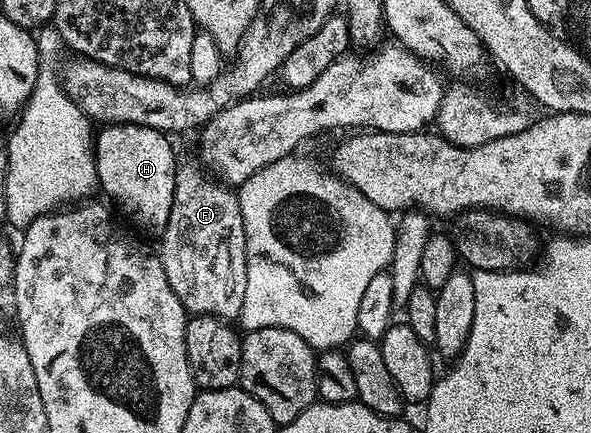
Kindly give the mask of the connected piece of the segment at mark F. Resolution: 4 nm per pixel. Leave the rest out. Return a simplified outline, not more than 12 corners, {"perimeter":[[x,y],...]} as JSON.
{"perimeter":[[178,162],[163,273],[193,315],[247,294],[237,191]]}

